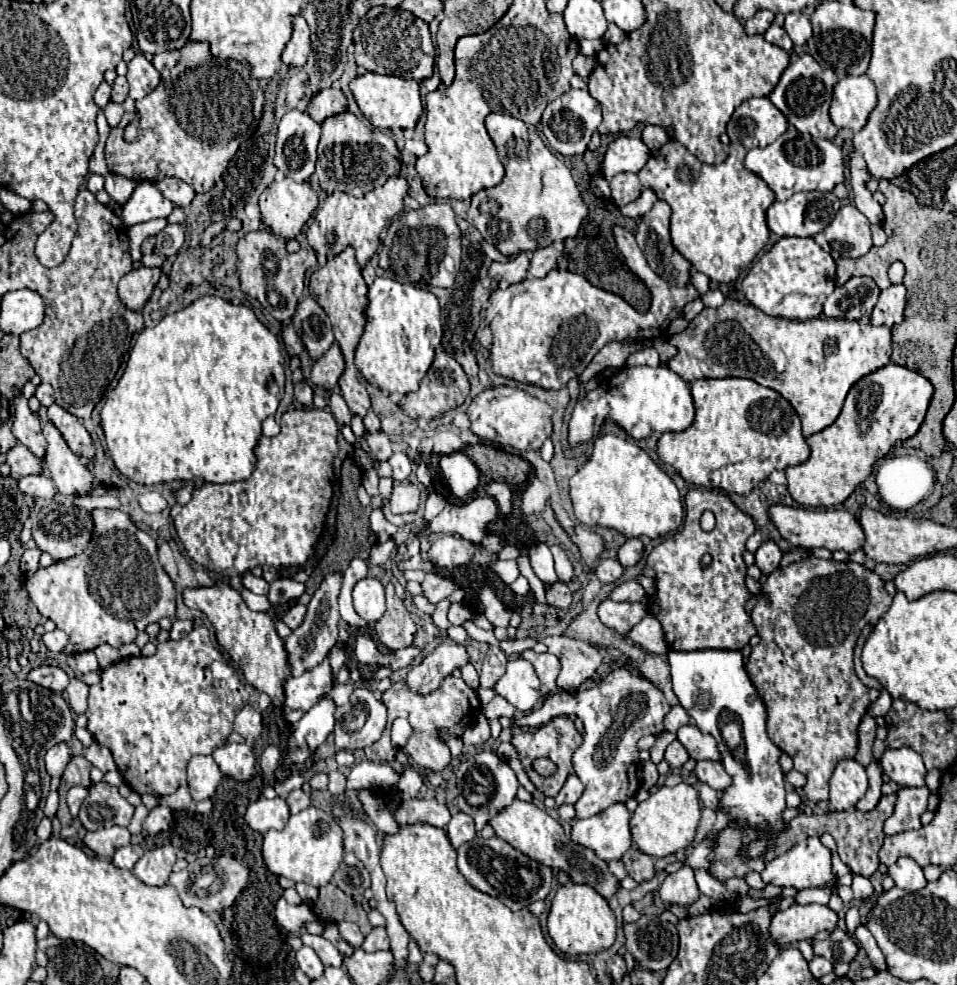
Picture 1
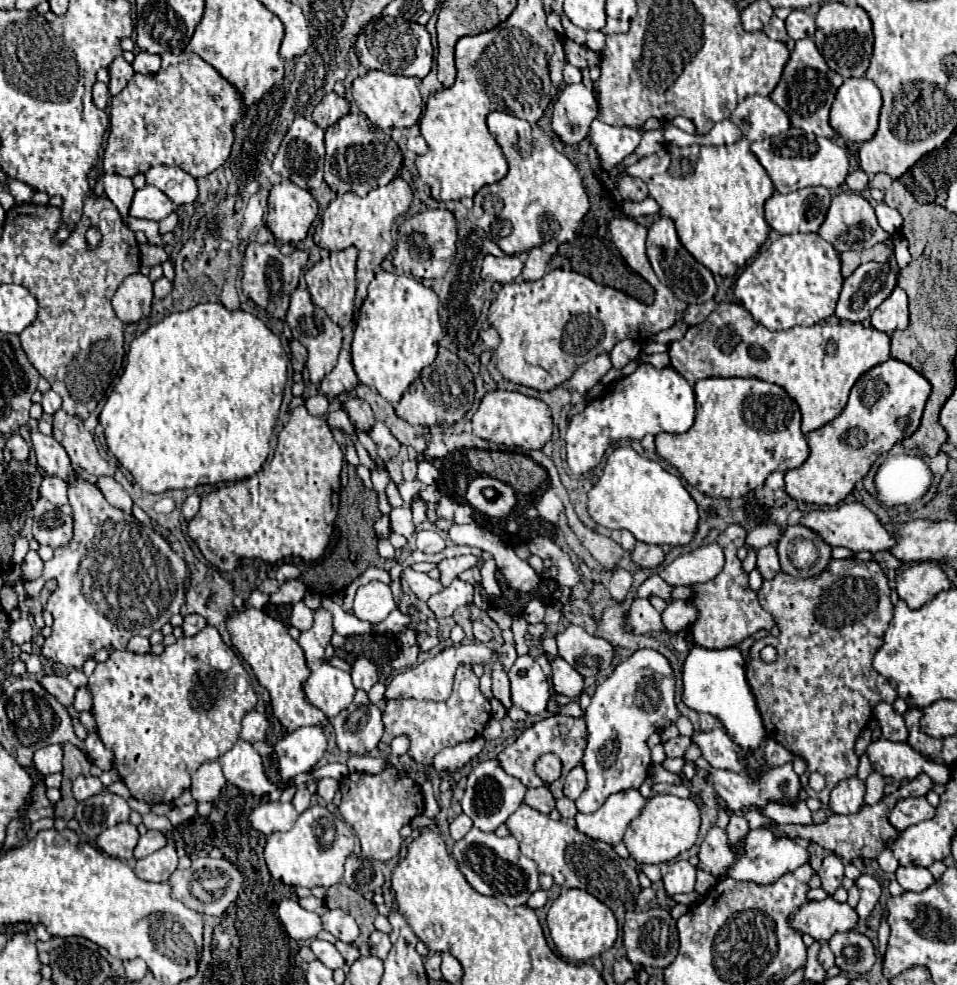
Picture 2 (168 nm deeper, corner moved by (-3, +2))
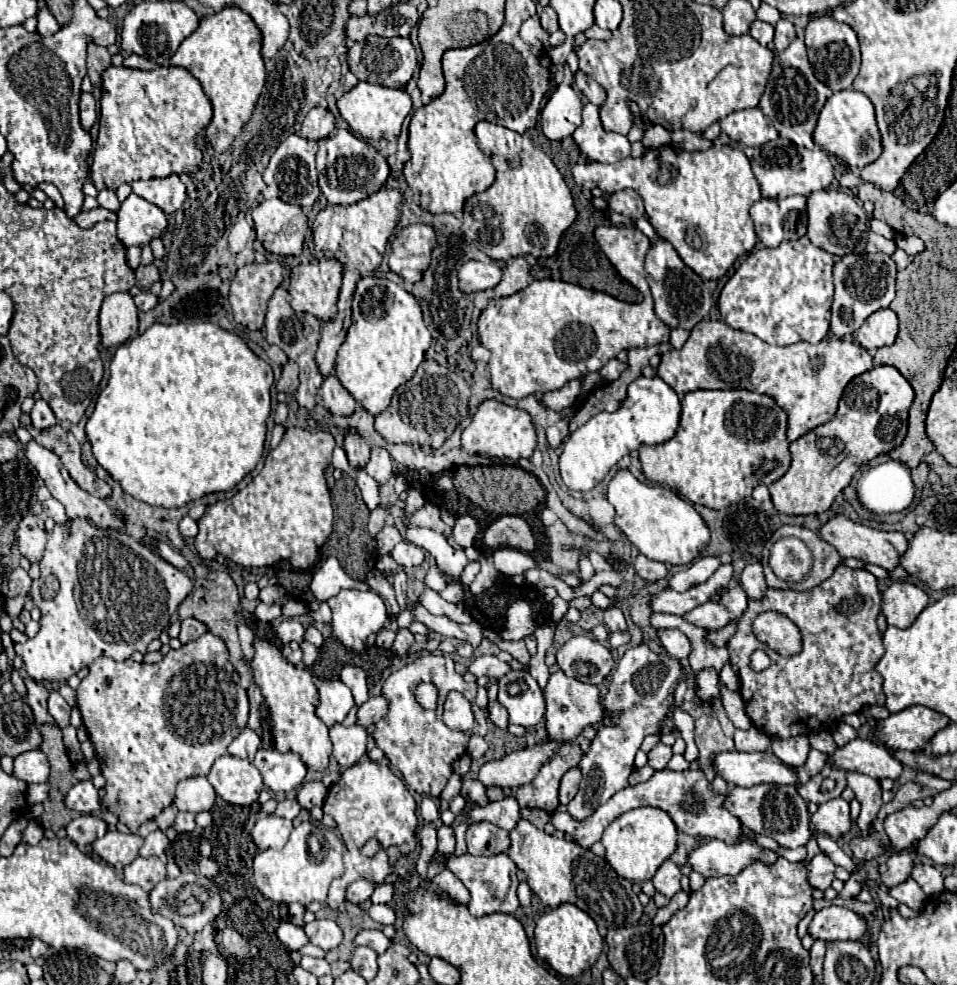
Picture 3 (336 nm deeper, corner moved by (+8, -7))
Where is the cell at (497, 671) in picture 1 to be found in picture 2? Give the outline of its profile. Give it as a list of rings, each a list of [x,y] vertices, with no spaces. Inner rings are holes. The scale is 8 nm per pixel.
[[[496,661],[496,663],[492,665],[492,693],[494,693],[494,697],[496,697],[506,709],[512,707],[510,681],[508,681],[508,675],[502,671],[500,661]]]

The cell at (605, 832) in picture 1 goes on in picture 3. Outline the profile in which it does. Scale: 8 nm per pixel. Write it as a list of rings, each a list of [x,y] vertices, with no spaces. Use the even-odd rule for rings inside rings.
[[[659,770],[655,772],[647,782],[637,784],[637,786],[627,786],[623,792],[617,792],[611,800],[601,804],[591,816],[583,820],[575,820],[569,812],[555,812],[551,822],[553,826],[563,832],[567,838],[577,842],[583,848],[591,848],[597,840],[601,840],[605,828],[617,820],[621,814],[641,808],[641,806],[657,806],[663,808],[675,822],[675,826],[691,836],[701,836],[701,838],[719,838],[725,842],[735,842],[741,840],[741,824],[735,816],[731,816],[727,810],[719,808],[723,804],[721,794],[713,794],[711,784],[705,780],[701,770],[685,770],[685,772],[669,772],[669,770]]]

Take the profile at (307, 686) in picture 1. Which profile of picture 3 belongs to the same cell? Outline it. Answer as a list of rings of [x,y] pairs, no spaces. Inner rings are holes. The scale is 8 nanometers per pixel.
[[[321,680],[317,690],[319,690],[319,704],[315,708],[315,714],[329,728],[337,722],[343,722],[347,712],[355,704],[351,690],[341,680]]]

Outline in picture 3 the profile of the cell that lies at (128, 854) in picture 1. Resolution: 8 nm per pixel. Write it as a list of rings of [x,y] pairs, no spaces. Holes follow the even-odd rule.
[[[155,830],[155,832],[151,832],[151,834],[145,838],[145,844],[141,846],[139,856],[141,856],[141,858],[147,858],[147,856],[161,856],[167,846],[169,846],[167,836],[165,836],[161,830]]]

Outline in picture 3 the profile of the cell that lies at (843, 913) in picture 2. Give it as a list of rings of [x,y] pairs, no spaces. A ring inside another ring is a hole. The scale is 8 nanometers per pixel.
[[[831,904],[813,916],[807,932],[815,940],[825,940],[825,942],[859,940],[867,932],[867,922],[853,910]]]

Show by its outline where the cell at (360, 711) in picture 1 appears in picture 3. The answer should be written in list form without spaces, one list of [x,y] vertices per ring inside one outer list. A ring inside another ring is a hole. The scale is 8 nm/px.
[[[335,724],[329,730],[329,736],[333,742],[333,756],[341,768],[353,766],[365,754],[367,730],[361,724],[353,724],[353,726]]]

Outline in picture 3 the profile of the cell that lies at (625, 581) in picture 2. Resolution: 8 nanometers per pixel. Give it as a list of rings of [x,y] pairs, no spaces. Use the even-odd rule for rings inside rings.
[[[617,604],[609,606],[607,610],[603,610],[603,620],[605,620],[605,624],[607,624],[607,628],[609,628],[611,632],[615,632],[615,630],[627,630],[625,616],[623,616],[623,612],[619,610]]]

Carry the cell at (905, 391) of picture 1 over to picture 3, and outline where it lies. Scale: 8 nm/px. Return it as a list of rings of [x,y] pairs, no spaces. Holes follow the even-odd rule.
[[[875,366],[855,376],[839,402],[837,414],[791,442],[791,468],[783,478],[769,486],[771,500],[781,514],[821,514],[831,508],[837,494],[849,486],[859,466],[871,462],[879,454],[889,454],[907,434],[909,408],[915,392],[897,368]]]

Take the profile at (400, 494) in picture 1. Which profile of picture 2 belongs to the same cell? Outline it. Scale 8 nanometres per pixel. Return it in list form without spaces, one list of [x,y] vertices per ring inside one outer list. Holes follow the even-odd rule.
[[[396,507],[390,511],[390,521],[392,521],[392,531],[400,533],[404,537],[414,535],[416,527],[412,523],[412,513],[408,507]]]

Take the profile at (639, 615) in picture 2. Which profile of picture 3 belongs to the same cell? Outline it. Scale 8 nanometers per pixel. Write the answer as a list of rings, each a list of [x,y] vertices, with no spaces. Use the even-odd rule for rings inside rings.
[[[661,628],[657,630],[657,638],[663,644],[663,648],[669,652],[671,658],[683,660],[689,656],[691,652],[691,644],[687,640],[687,636],[675,628]]]

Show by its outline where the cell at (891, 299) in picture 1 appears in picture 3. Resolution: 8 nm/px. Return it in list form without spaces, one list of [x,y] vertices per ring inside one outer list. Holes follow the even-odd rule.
[[[889,308],[875,312],[875,316],[869,316],[857,332],[859,344],[867,348],[871,354],[881,346],[893,344],[895,338],[897,338],[897,314]]]

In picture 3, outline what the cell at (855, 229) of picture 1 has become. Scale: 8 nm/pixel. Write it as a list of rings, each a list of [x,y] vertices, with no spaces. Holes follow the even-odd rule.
[[[819,190],[813,192],[807,198],[807,212],[809,212],[809,226],[807,226],[807,238],[813,246],[843,258],[847,254],[871,254],[871,252],[883,252],[893,254],[895,242],[887,240],[883,236],[877,236],[873,230],[867,230],[867,216],[863,206],[847,192],[843,190]]]

